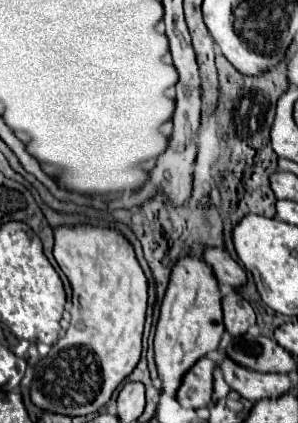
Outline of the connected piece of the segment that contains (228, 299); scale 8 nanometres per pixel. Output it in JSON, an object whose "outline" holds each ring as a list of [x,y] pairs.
{"outline":[[[230,291],[226,297],[222,297],[222,309],[224,309],[224,325],[230,335],[244,335],[250,325],[256,323],[256,315],[252,305],[236,291]]]}

